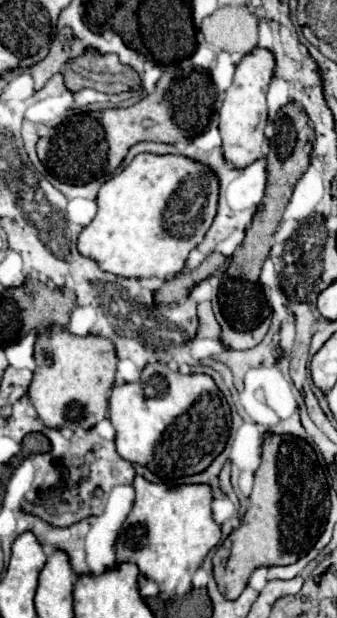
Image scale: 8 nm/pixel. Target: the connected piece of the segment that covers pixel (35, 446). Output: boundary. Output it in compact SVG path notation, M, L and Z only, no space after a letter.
M28 433L22 441L22 451L24 451L24 455L46 453L46 451L50 451L50 441L42 433Z

